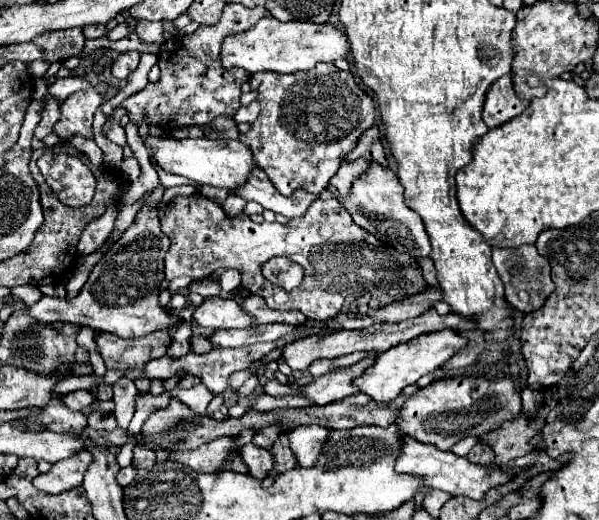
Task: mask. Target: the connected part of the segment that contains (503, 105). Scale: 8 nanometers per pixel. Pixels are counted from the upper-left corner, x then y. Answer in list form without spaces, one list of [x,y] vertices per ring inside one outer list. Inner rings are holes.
[[[512,73],[502,75],[500,81],[494,81],[486,93],[484,99],[484,109],[482,109],[482,121],[494,129],[512,117],[520,115],[528,103],[524,103],[516,93],[514,93],[514,83],[512,83]]]

